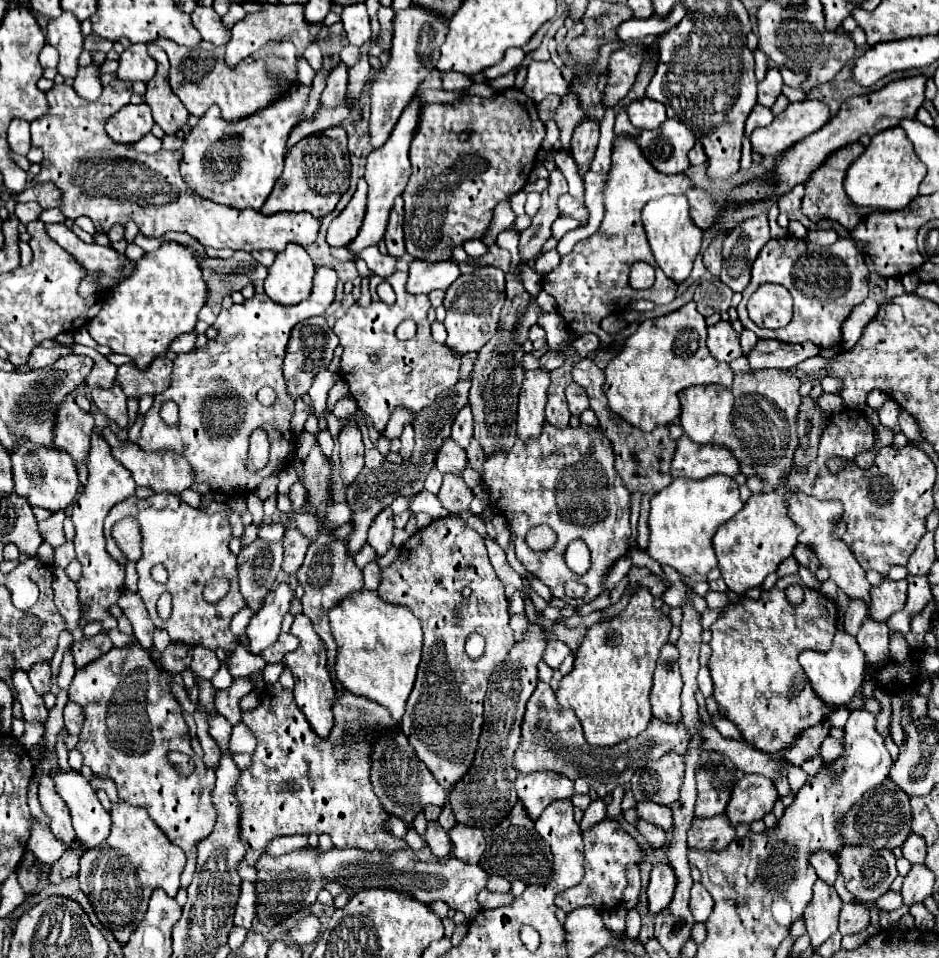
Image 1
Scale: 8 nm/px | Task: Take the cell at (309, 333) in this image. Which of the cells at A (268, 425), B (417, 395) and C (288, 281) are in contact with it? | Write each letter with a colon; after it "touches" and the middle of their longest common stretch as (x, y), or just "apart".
A: touches (285, 351)
B: touches (336, 335)
C: apart

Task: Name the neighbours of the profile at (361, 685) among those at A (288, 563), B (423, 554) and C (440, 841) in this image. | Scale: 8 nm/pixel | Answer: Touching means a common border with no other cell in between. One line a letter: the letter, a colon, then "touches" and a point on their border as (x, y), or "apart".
A: apart
B: touches (421, 647)
C: apart

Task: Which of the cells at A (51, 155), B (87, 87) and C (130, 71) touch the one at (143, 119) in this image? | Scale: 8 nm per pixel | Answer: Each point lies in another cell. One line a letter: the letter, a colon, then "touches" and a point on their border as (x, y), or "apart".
A: touches (109, 135)
B: apart
C: apart

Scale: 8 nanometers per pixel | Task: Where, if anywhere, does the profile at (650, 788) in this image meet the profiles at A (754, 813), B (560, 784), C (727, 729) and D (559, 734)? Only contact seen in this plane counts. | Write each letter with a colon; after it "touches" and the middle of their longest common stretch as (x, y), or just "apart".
A: apart
B: apart
C: apart
D: touches (655, 760)

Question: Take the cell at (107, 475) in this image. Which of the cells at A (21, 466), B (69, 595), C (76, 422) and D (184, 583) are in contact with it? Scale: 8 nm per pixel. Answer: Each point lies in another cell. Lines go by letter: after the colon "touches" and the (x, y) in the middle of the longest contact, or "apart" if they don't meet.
A: touches (76, 496)
B: touches (78, 599)
C: touches (90, 447)
D: touches (104, 534)

